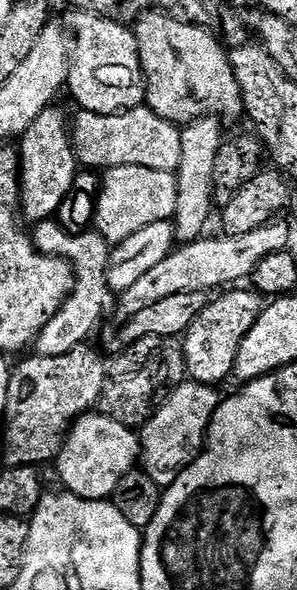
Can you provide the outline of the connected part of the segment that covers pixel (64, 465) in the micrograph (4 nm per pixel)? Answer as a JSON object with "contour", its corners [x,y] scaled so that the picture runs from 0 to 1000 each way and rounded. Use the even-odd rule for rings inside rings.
{"contour":[[[347,700],[269,705],[215,741],[182,793],[202,803],[212,831],[279,846],[360,846],[397,829],[397,815],[461,790],[471,778],[471,737],[448,725],[384,714]]]}

